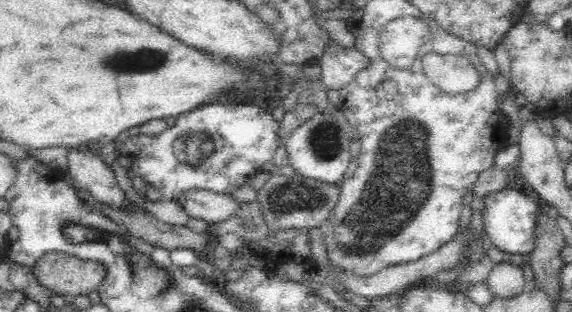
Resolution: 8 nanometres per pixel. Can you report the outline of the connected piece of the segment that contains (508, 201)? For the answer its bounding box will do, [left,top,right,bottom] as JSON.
[484,190,542,256]

